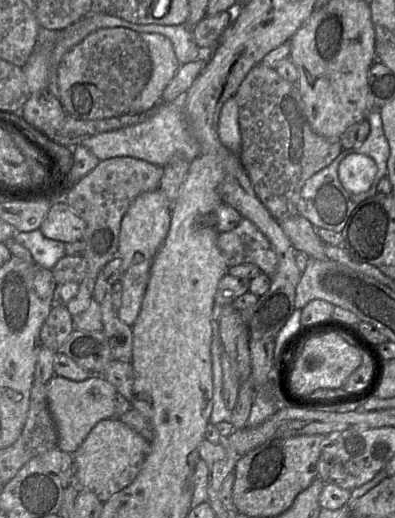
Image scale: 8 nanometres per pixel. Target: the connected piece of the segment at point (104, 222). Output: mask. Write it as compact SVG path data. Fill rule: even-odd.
M114 157L100 161L99 164L74 185L66 195L65 203L87 223L87 228L82 238L87 246L84 256L87 260L87 272L83 281L80 283L77 294L66 305L73 318L76 318L88 308L93 298L93 291L98 274L109 261L118 256L121 221L131 203L140 194L159 189L163 172L162 166L154 165L141 159L133 157Z

